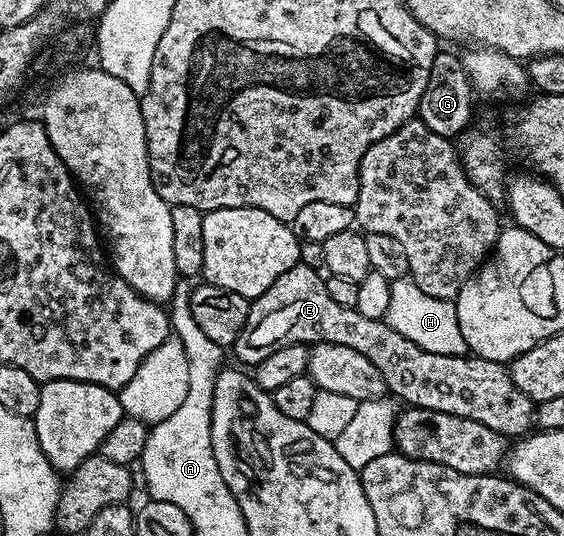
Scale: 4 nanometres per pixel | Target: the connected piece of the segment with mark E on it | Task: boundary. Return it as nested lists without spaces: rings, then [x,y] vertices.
[[[298,264],[282,272],[282,276],[278,276],[278,280],[274,280],[274,284],[270,284],[270,288],[262,292],[262,296],[251,299],[246,324],[242,332],[238,332],[238,340],[234,344],[237,360],[245,362],[245,364],[240,364],[248,368],[255,367],[257,362],[266,360],[266,356],[287,346],[318,342],[346,344],[346,348],[354,348],[354,352],[362,352],[362,356],[366,356],[366,360],[370,360],[370,364],[374,364],[374,368],[382,372],[385,391],[393,399],[401,398],[409,407],[446,412],[450,416],[462,416],[466,420],[478,420],[478,424],[486,424],[486,428],[505,436],[513,436],[512,434],[524,436],[533,429],[534,403],[532,398],[515,387],[514,380],[510,380],[505,363],[463,354],[450,356],[449,354],[426,352],[418,348],[414,340],[406,340],[402,332],[394,332],[394,328],[390,328],[387,321],[362,316],[362,312],[358,312],[356,308],[342,308],[342,304],[337,304],[330,297],[330,292],[326,292],[324,280],[325,275],[319,269]]]

